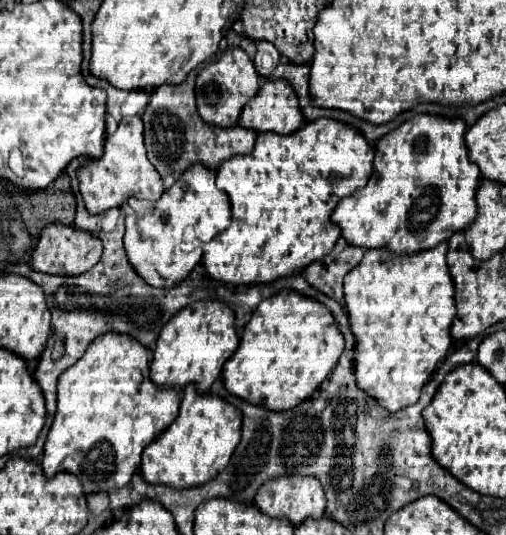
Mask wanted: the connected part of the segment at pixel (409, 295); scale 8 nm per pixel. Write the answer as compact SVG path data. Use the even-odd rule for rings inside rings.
M448 241L408 255L394 255L388 247L376 247L368 249L364 259L344 277L344 303L350 315L350 329L356 337L354 369L358 387L392 413L418 401L422 387L430 381L430 375L452 345L450 327L456 315L456 291L446 265L446 253Z

